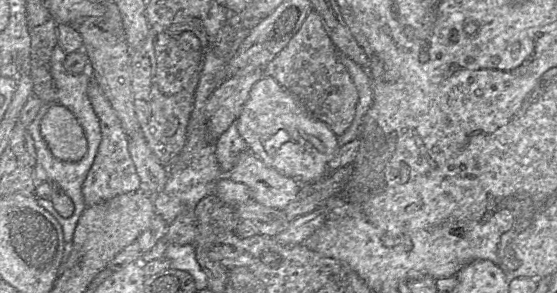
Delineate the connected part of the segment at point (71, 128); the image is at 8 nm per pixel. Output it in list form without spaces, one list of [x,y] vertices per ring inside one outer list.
[[[60,103],[53,104],[40,123],[40,132],[50,151],[59,160],[75,162],[88,150],[88,142],[75,115]]]

